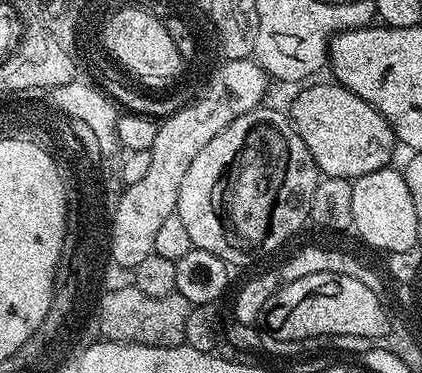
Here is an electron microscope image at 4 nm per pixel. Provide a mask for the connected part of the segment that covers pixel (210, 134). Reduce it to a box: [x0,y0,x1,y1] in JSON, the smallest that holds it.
[109,58,268,270]

